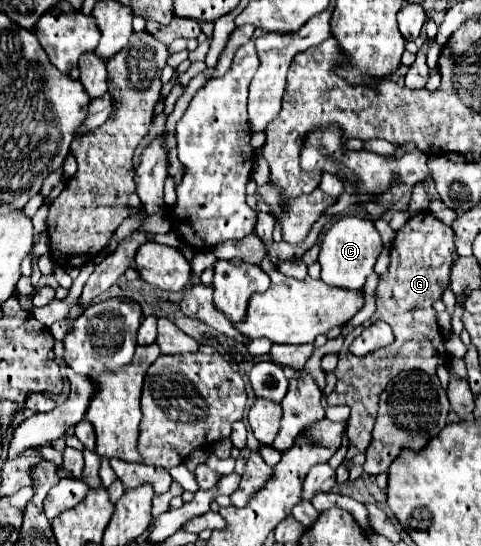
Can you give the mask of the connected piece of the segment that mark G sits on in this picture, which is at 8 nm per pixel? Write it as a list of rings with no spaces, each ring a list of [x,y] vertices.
[[[421,211],[419,215],[411,217],[411,219],[405,223],[405,227],[403,227],[401,231],[397,231],[397,237],[395,237],[393,247],[391,247],[391,265],[389,265],[389,271],[387,271],[383,277],[379,277],[379,285],[377,285],[377,289],[375,289],[375,305],[377,305],[377,309],[375,309],[373,317],[369,319],[369,321],[385,321],[385,323],[389,323],[391,329],[393,329],[393,333],[395,333],[395,343],[391,343],[391,345],[387,345],[387,347],[381,347],[381,349],[375,349],[375,351],[367,353],[365,357],[355,357],[355,355],[351,355],[351,351],[349,351],[349,343],[361,333],[361,327],[365,327],[365,323],[359,325],[359,327],[355,327],[355,329],[345,337],[343,349],[339,351],[339,363],[337,363],[337,367],[335,367],[335,373],[337,373],[337,385],[335,385],[333,393],[327,397],[327,401],[329,401],[329,405],[349,405],[349,407],[351,407],[351,417],[349,417],[347,437],[349,437],[349,441],[351,441],[349,447],[353,447],[357,453],[365,453],[365,449],[367,449],[367,445],[369,445],[369,441],[371,441],[371,431],[373,431],[373,423],[375,423],[375,415],[377,415],[377,399],[379,399],[379,395],[383,393],[385,385],[387,385],[395,375],[399,375],[401,371],[421,369],[421,371],[425,371],[425,373],[435,373],[435,367],[437,367],[437,365],[445,365],[445,363],[447,363],[447,351],[445,351],[443,337],[439,335],[439,325],[437,325],[437,321],[435,321],[435,315],[437,315],[437,313],[435,313],[435,309],[433,309],[433,301],[441,299],[443,289],[449,285],[449,269],[451,269],[451,265],[453,265],[453,257],[451,257],[451,255],[453,255],[453,229],[451,229],[451,227],[447,227],[445,223],[441,223],[431,211]]]

